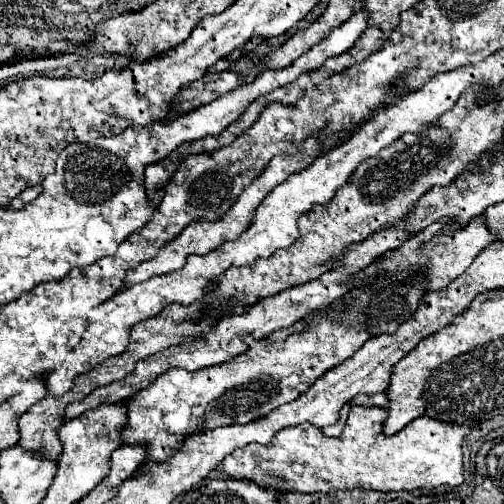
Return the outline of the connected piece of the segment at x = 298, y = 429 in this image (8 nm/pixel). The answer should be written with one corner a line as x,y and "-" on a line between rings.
353,406
343,434
327,438
321,428
301,424
279,430
269,444
249,444
229,454
217,470
235,480
251,480
275,492
329,492
329,490
415,490
463,482
461,444
469,426
445,424
433,418
417,418
393,436
383,434
385,408

